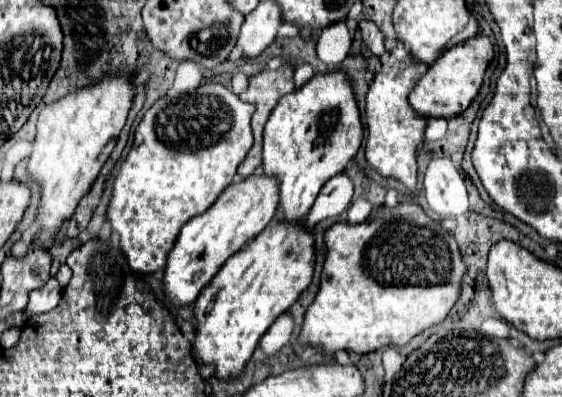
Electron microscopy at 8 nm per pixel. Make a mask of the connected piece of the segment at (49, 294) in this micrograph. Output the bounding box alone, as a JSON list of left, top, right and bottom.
[26,278,62,316]

